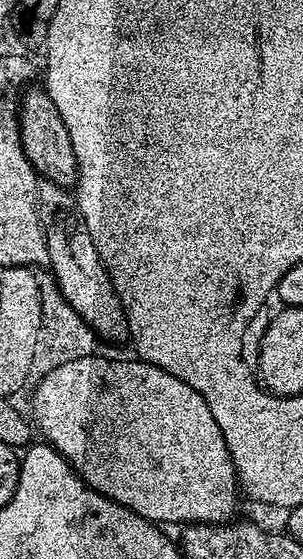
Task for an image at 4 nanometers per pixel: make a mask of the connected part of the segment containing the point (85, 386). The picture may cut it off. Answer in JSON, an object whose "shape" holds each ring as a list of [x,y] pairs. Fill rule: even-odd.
{"shape":[[[92,354],[85,358],[77,358],[65,362],[56,368],[48,367],[47,373],[39,380],[39,385],[35,388],[35,393],[31,396],[31,412],[34,427],[37,429],[46,443],[51,444],[61,453],[71,464],[72,468],[78,472],[88,486],[95,488],[101,495],[107,496],[113,502],[133,510],[141,518],[150,520],[156,526],[168,526],[167,524],[179,524],[186,526],[188,524],[221,524],[232,519],[235,507],[239,504],[241,489],[239,487],[239,475],[235,472],[233,458],[229,454],[229,446],[225,446],[225,434],[221,434],[221,426],[217,426],[217,418],[213,418],[213,410],[181,378],[173,378],[165,370],[157,366],[148,364],[145,360],[132,358],[132,360],[110,360],[107,356]]]}

